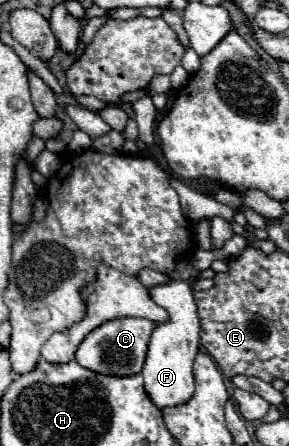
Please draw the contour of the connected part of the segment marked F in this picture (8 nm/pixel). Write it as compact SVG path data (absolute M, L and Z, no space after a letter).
M172 280L166 286L154 286L150 288L150 294L156 304L160 304L168 314L170 320L164 324L158 324L152 332L148 354L144 362L144 388L150 400L156 404L158 410L186 404L194 394L194 376L192 376L192 364L200 350L200 320L196 314L196 304L192 296L192 288L188 282Z

